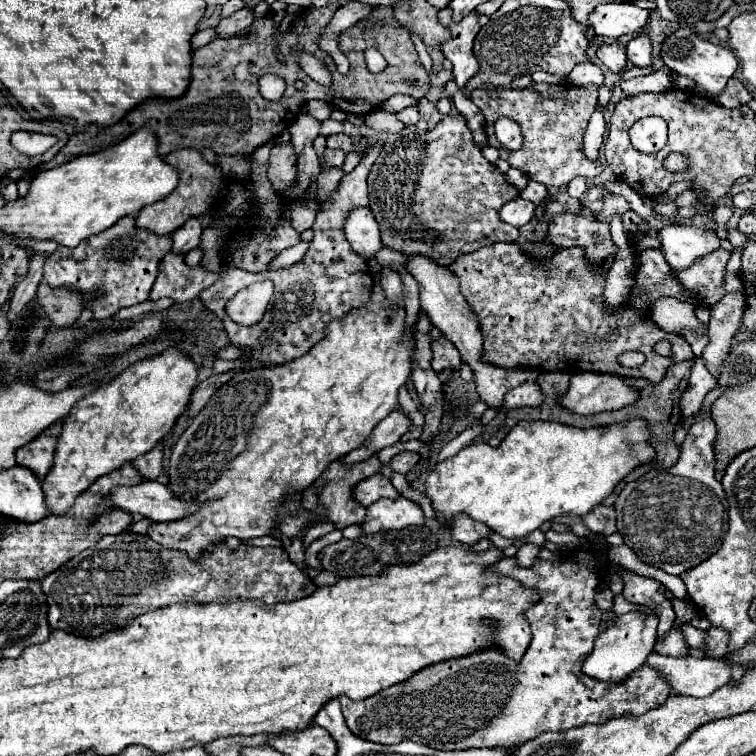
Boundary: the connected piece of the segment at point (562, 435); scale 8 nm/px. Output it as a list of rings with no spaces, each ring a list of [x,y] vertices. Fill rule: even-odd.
[[[640,419],[628,421],[624,425],[594,429],[576,429],[552,421],[522,421],[508,433],[500,447],[474,443],[464,447],[458,455],[436,463],[426,477],[424,493],[430,499],[432,509],[444,517],[446,529],[454,525],[454,519],[458,515],[468,515],[474,521],[486,523],[502,537],[522,539],[552,517],[558,517],[562,513],[586,515],[592,507],[596,507],[614,491],[622,477],[654,457],[654,449],[648,445],[648,435],[648,425]]]

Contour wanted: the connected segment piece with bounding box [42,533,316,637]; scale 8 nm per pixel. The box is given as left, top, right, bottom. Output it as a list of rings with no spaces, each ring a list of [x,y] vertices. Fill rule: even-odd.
[[[120,533],[102,537],[94,547],[44,577],[42,591],[46,593],[48,623],[52,629],[82,637],[100,637],[106,631],[122,627],[144,609],[152,611],[176,601],[228,603],[234,599],[260,599],[266,605],[274,605],[308,597],[316,591],[316,585],[278,547],[260,549],[240,545],[236,551],[228,551],[226,543],[222,543],[194,563],[186,553],[166,549],[148,535]],[[138,583],[144,585],[136,589]]]

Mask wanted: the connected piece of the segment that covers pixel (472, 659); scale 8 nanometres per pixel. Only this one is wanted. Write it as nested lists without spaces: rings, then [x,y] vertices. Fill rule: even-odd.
[[[576,549],[568,561],[548,563],[540,559],[530,569],[522,569],[516,565],[516,559],[506,557],[498,561],[494,567],[498,573],[514,577],[522,585],[534,587],[542,595],[542,601],[538,601],[526,611],[526,617],[532,625],[532,643],[526,655],[522,657],[520,665],[512,663],[506,655],[498,653],[496,649],[488,649],[488,651],[472,653],[468,657],[460,657],[456,661],[442,661],[430,665],[418,671],[416,675],[412,675],[408,681],[394,685],[392,689],[384,689],[362,701],[340,697],[342,715],[346,719],[348,729],[356,737],[362,737],[366,741],[376,741],[380,745],[394,745],[404,739],[410,739],[442,751],[474,749],[474,747],[514,749],[546,731],[568,731],[572,727],[582,727],[586,723],[606,723],[612,717],[640,715],[666,701],[666,697],[672,690],[668,683],[664,683],[664,679],[648,665],[642,665],[620,685],[590,679],[580,671],[580,665],[592,653],[592,641],[600,633],[600,617],[602,617],[602,611],[594,603],[594,593],[596,587],[602,583],[604,565],[594,561],[590,553]],[[504,671],[512,675],[512,691],[508,693],[506,699],[504,699]]]

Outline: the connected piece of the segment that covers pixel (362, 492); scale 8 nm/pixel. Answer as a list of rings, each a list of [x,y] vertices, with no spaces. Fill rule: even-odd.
[[[380,475],[360,481],[360,485],[356,485],[356,493],[352,493],[352,497],[356,497],[356,501],[360,501],[360,505],[364,505],[364,507],[378,501],[380,497],[394,499],[396,495],[398,495],[398,491],[390,483],[390,479],[384,479]]]

